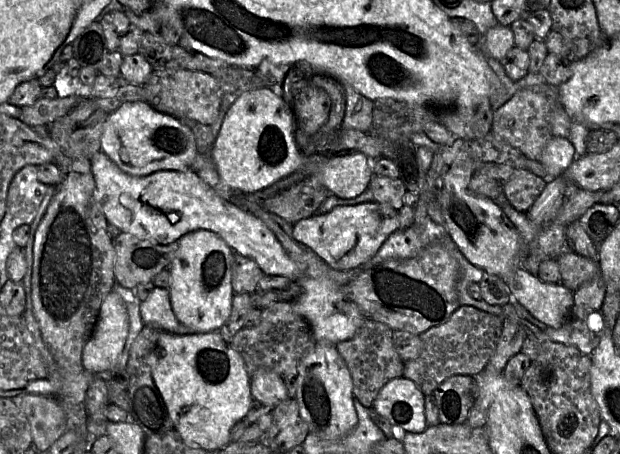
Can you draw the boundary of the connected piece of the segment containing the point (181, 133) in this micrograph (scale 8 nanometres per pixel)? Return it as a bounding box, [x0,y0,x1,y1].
[100,101,198,177]

